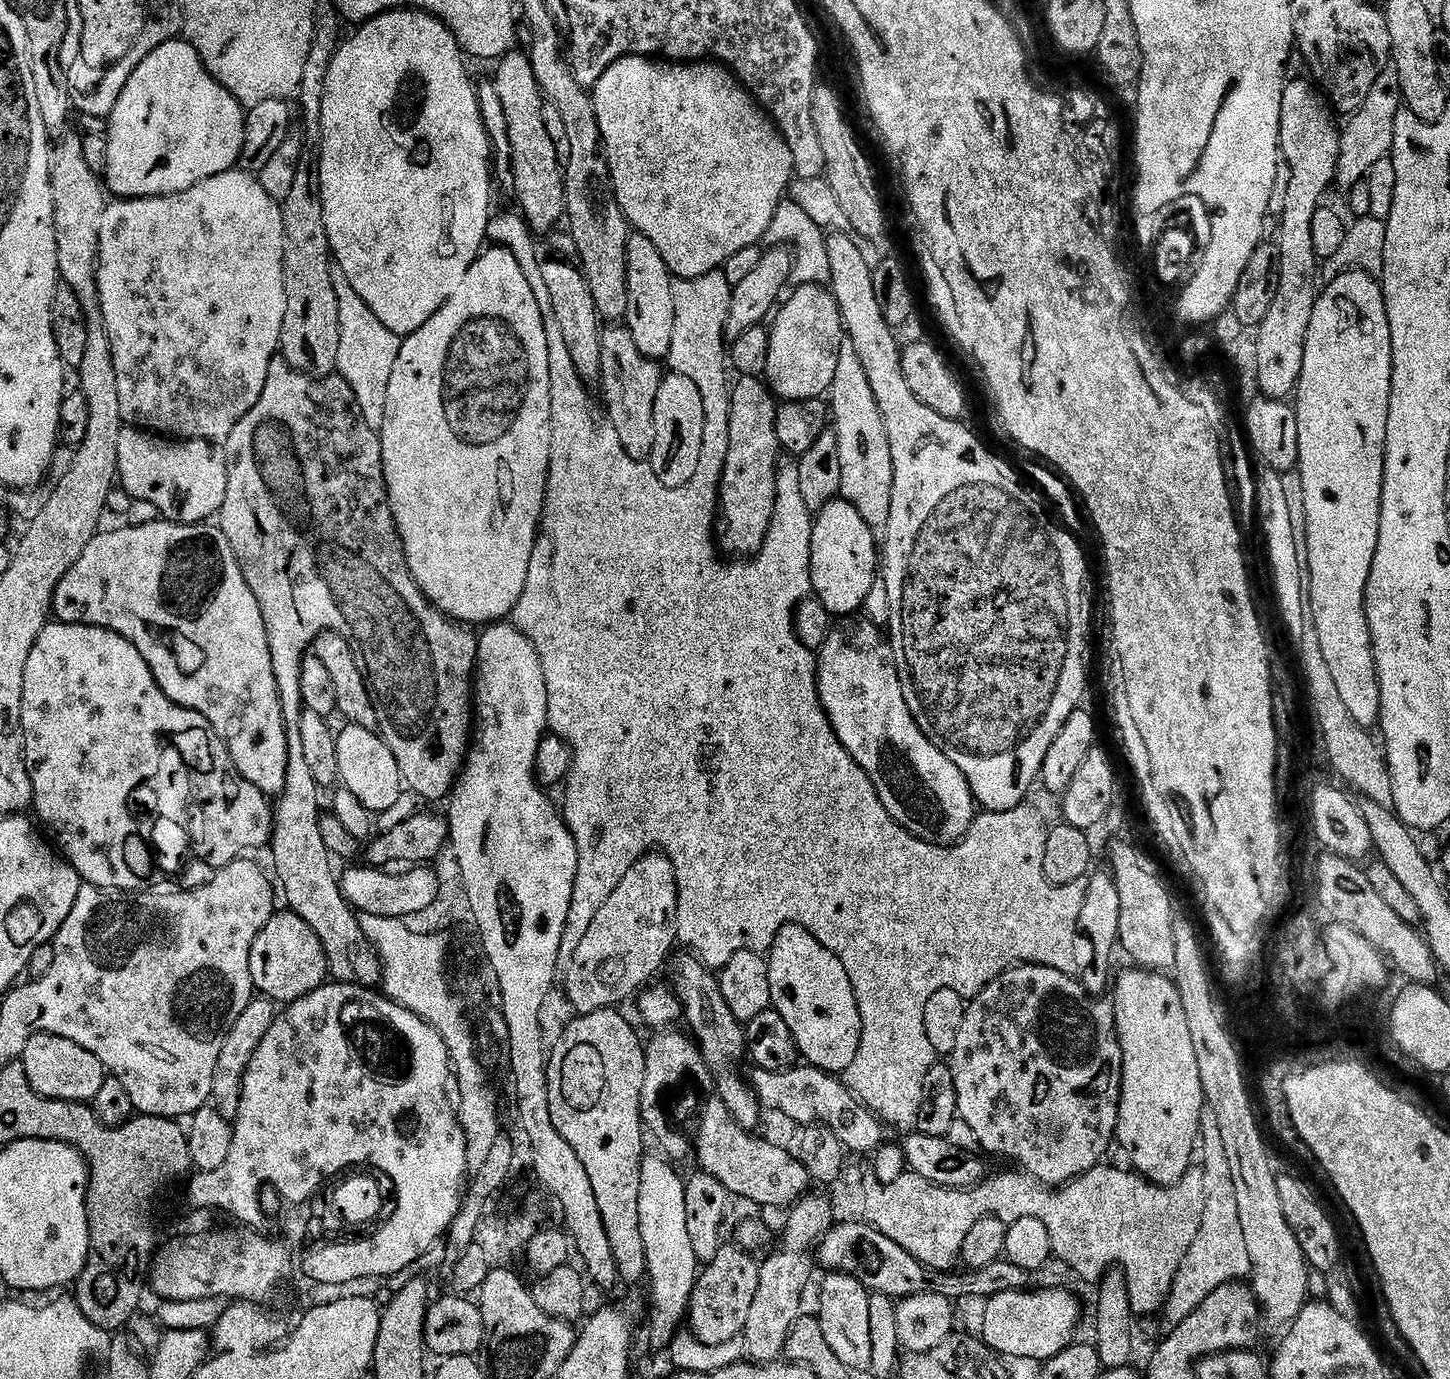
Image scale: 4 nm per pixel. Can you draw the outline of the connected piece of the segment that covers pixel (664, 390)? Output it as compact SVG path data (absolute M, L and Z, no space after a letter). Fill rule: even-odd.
M668 374L658 386L658 398L654 402L654 450L650 463L654 474L668 488L677 488L698 470L698 458L702 454L704 437L704 407L702 394L689 376Z

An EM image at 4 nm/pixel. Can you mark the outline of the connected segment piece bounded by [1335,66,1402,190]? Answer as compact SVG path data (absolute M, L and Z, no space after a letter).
M1389 66L1381 72L1372 93L1364 99L1364 105L1351 113L1348 125L1343 125L1340 138L1340 157L1336 160L1337 185L1351 190L1359 180L1365 179L1374 162L1385 159L1392 151L1394 142L1394 118L1402 107L1400 79L1395 67Z

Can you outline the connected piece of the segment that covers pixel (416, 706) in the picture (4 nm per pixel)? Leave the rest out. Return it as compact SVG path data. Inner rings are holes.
M277 358L270 366L266 386L262 386L262 394L258 402L254 402L252 409L234 426L230 437L231 444L226 502L218 513L218 527L226 534L242 566L246 586L250 586L250 590L254 590L254 598L258 598L258 606L262 610L262 622L266 626L273 657L277 661L289 660L292 666L296 666L304 659L323 632L347 634L366 669L368 687L374 697L379 719L383 723L384 720L388 723L388 732L385 731L383 737L400 766L403 783L407 787L409 784L413 788L409 789L421 801L440 799L443 801L451 793L463 769L464 761L468 759L470 741L474 736L474 677L476 651L480 641L471 627L439 612L432 605L432 601L425 598L422 589L416 585L416 579L410 574L410 566L406 562L404 553L404 543L400 541L400 532L396 529L394 514L388 501L380 437L377 429L371 428L366 422L362 414L362 406L358 406L358 398L354 398L354 390L350 390L348 383L339 374L323 378L307 376L306 373L291 368L283 358Z

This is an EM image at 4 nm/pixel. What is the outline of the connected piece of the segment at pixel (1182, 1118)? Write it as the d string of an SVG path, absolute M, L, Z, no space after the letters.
M1133 970L1125 976L1115 977L1114 992L1116 988L1116 1004L1114 1011L1116 1014L1116 1032L1120 1036L1120 1045L1124 1055L1124 1080L1120 1084L1120 1117L1116 1123L1116 1140L1124 1147L1124 1152L1128 1155L1128 1160L1133 1169L1144 1179L1152 1184L1170 1185L1177 1184L1178 1181L1193 1167L1195 1157L1198 1152L1198 1141L1200 1138L1200 1115L1206 1107L1204 1091L1202 1090L1202 1078L1198 1074L1198 1057L1194 1054L1194 1042L1190 1038L1190 1022L1186 1022L1186 1010L1182 1008L1182 998L1176 989L1175 979L1168 974L1157 974L1153 971Z

